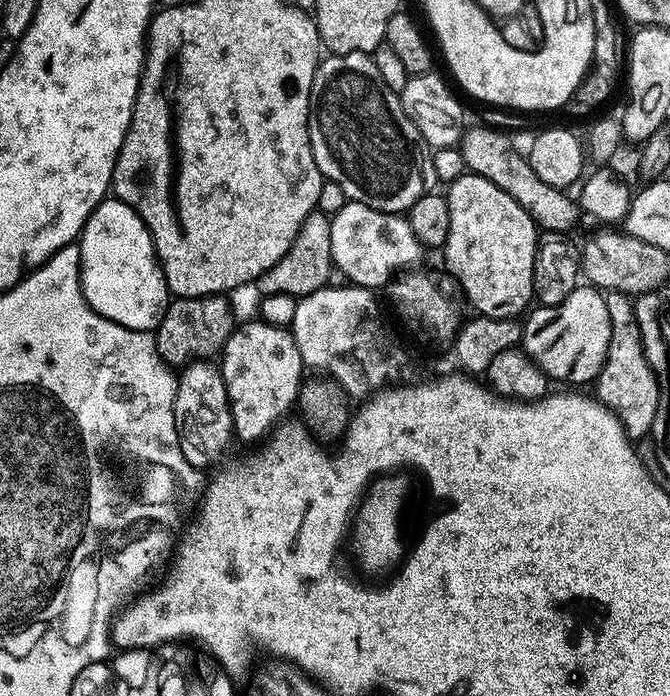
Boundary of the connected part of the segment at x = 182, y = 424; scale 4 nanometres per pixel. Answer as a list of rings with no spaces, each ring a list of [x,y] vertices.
[[[199,358],[183,365],[176,381],[174,418],[176,432],[180,435],[180,453],[186,462],[190,462],[190,466],[197,470],[204,470],[207,464],[215,465],[221,459],[220,451],[227,446],[228,439],[234,436],[232,408],[228,405],[224,379],[215,363]]]

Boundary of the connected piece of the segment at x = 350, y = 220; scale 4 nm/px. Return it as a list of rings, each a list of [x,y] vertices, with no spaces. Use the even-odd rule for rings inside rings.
[[[348,200],[337,213],[330,216],[330,254],[333,265],[342,270],[349,282],[357,288],[383,289],[401,270],[407,269],[422,253],[422,245],[403,215],[379,212],[357,200]]]

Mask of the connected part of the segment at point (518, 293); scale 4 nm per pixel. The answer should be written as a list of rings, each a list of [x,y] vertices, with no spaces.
[[[459,176],[447,188],[450,230],[442,255],[448,275],[456,281],[466,300],[468,295],[479,315],[516,318],[527,313],[534,300],[532,279],[538,239],[536,223],[522,206],[518,206],[518,202],[514,202],[514,198],[510,198],[510,194],[506,194],[506,190],[481,176]]]

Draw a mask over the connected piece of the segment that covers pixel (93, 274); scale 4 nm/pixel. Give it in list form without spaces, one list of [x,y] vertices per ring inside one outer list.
[[[105,198],[84,223],[78,237],[80,246],[80,288],[88,305],[102,318],[121,324],[124,328],[139,332],[152,332],[160,325],[160,319],[170,303],[168,283],[164,269],[156,258],[156,247],[150,230],[142,218],[126,202],[115,198]]]

